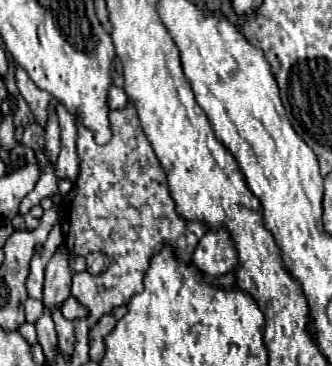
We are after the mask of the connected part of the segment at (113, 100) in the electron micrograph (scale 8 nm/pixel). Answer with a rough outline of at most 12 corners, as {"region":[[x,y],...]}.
{"region":[[110,87],[108,105],[112,109],[124,109],[128,97],[122,89]]}

